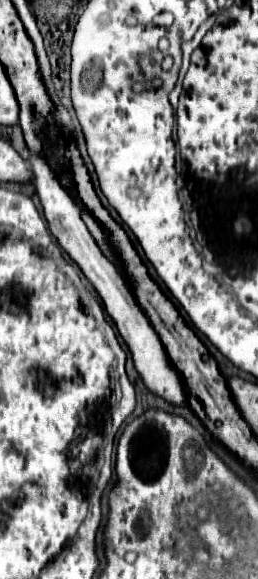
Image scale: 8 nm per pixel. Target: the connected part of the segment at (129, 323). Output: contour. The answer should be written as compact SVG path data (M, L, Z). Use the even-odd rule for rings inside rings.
M30 156L30 164L32 164L34 174L36 174L34 186L36 186L36 192L40 196L42 206L44 206L44 216L48 220L48 228L50 228L52 236L68 252L68 256L80 266L80 270L88 278L88 282L96 288L98 296L102 298L102 304L104 304L106 312L114 320L114 324L116 324L120 336L124 338L124 342L128 344L128 348L132 352L132 358L134 358L134 364L136 364L136 370L142 376L144 384L150 388L150 392L162 396L170 404L184 406L186 404L186 394L184 394L184 386L182 386L182 380L180 380L178 372L170 366L168 356L162 348L162 342L158 340L156 332L150 328L150 322L146 320L146 316L142 316L142 310L138 308L130 288L124 282L124 278L118 274L116 266L110 260L106 260L106 256L102 254L94 236L86 228L86 224L80 216L80 208L74 204L72 196L62 188L62 184L58 182L58 178L50 170L50 166L46 166L44 160L38 160L38 156Z

